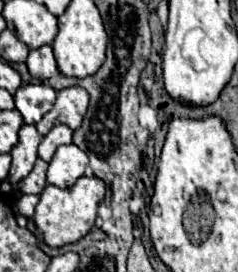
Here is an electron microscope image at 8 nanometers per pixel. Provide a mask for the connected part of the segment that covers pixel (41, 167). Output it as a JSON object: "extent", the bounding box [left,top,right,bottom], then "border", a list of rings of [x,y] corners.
{"extent":[17,158,47,194],"border":[[[41,158],[35,162],[35,168],[31,170],[31,174],[17,184],[17,190],[21,190],[23,194],[41,194],[43,188],[47,186],[45,182],[45,172],[47,172],[47,162],[43,162]]]}

